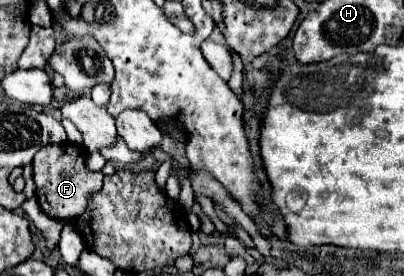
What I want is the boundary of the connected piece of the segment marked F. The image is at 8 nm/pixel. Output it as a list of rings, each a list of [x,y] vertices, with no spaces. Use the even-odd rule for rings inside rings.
[[[47,145],[41,147],[33,159],[33,179],[37,185],[37,201],[41,209],[53,219],[73,219],[85,213],[87,195],[93,195],[101,189],[103,173],[89,173],[85,169],[85,149],[77,145]]]

